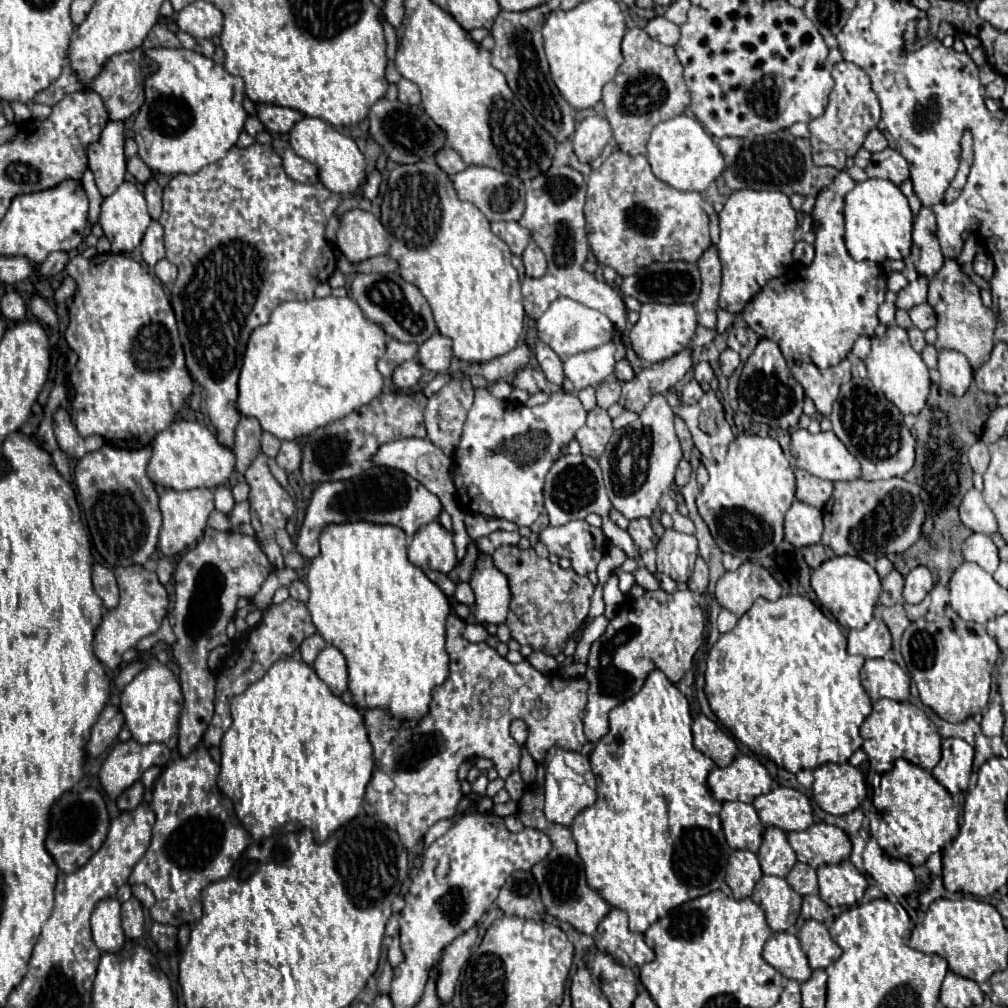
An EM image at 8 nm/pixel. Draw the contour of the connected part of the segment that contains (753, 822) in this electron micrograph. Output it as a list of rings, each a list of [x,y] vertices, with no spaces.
[[[724,803],[720,819],[728,845],[732,849],[748,849],[752,853],[758,853],[764,825],[760,823],[758,813],[750,803]]]

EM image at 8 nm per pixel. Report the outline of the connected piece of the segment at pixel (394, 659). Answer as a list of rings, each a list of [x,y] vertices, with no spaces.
[[[364,521],[328,525],[320,535],[320,555],[310,561],[306,581],[310,589],[308,611],[312,623],[324,641],[340,649],[346,657],[352,705],[360,711],[384,709],[400,721],[400,727],[414,727],[428,715],[432,691],[448,679],[446,617],[450,603],[440,587],[408,561],[404,531]]]

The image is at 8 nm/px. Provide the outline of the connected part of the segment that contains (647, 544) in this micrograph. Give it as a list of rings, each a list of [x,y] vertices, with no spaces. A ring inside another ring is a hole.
[[[640,517],[632,519],[628,525],[628,533],[634,539],[634,545],[638,547],[638,553],[646,553],[648,549],[654,549],[654,531],[650,527],[650,519]]]

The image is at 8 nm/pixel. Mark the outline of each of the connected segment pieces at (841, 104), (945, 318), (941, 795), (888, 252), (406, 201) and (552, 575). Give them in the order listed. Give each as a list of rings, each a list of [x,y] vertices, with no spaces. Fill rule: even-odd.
[[[840,61],[832,69],[832,77],[836,81],[830,91],[830,99],[826,111],[808,123],[810,143],[812,143],[812,159],[816,165],[830,165],[838,171],[844,169],[846,159],[854,157],[862,147],[866,133],[878,125],[880,121],[880,103],[876,93],[870,89],[868,75],[854,63]]]
[[[946,259],[942,269],[930,279],[928,303],[934,307],[934,311],[938,315],[938,325],[936,325],[938,339],[934,343],[936,351],[942,351],[942,349],[960,351],[966,355],[968,363],[974,369],[980,367],[988,359],[988,355],[994,347],[996,317],[992,315],[992,311],[988,307],[982,305],[980,289],[972,283],[972,279],[968,275],[962,273],[956,259]]]
[[[898,759],[894,769],[881,775],[878,788],[873,790],[874,813],[870,813],[870,835],[894,859],[912,865],[924,865],[926,859],[942,851],[958,835],[958,809],[950,793],[932,777],[930,771]]]
[[[866,179],[856,183],[856,187],[844,197],[844,221],[846,221],[846,249],[856,261],[876,261],[884,259],[904,259],[912,245],[912,213],[908,199],[902,191],[886,179]]]
[[[418,161],[418,163],[412,163],[412,165],[396,165],[390,175],[388,175],[388,191],[384,195],[384,201],[382,201],[382,223],[384,223],[384,229],[386,229],[386,235],[388,235],[388,241],[390,241],[390,251],[388,255],[392,259],[398,261],[398,273],[404,281],[416,285],[420,289],[420,293],[426,297],[430,309],[432,309],[432,315],[434,315],[434,321],[436,321],[436,327],[438,331],[444,335],[444,337],[450,337],[452,339],[452,351],[454,351],[454,357],[460,359],[460,361],[468,361],[468,363],[488,363],[492,359],[498,359],[502,355],[506,355],[508,351],[512,351],[516,345],[518,345],[518,339],[522,335],[522,329],[524,329],[524,295],[522,295],[522,281],[528,277],[526,274],[520,277],[516,269],[512,267],[510,263],[510,249],[508,245],[496,237],[492,231],[490,231],[490,223],[488,219],[484,217],[484,213],[468,203],[468,201],[460,201],[456,197],[456,191],[448,179],[448,175],[434,163],[434,161]]]
[[[504,545],[498,547],[492,557],[496,567],[500,567],[500,571],[508,577],[512,591],[510,613],[506,619],[512,639],[552,657],[562,653],[568,639],[576,633],[588,615],[590,597],[594,593],[590,579],[578,575],[574,569],[562,569],[558,563],[550,563],[548,559],[538,557],[534,549]]]

